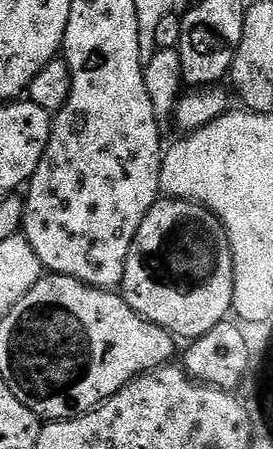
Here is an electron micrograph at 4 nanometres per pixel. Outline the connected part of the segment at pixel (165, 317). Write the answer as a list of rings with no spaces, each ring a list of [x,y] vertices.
[[[169,196],[155,201],[129,247],[121,296],[146,321],[157,323],[176,338],[194,339],[213,331],[217,323],[228,320],[233,303],[233,255],[223,225],[198,201]]]

